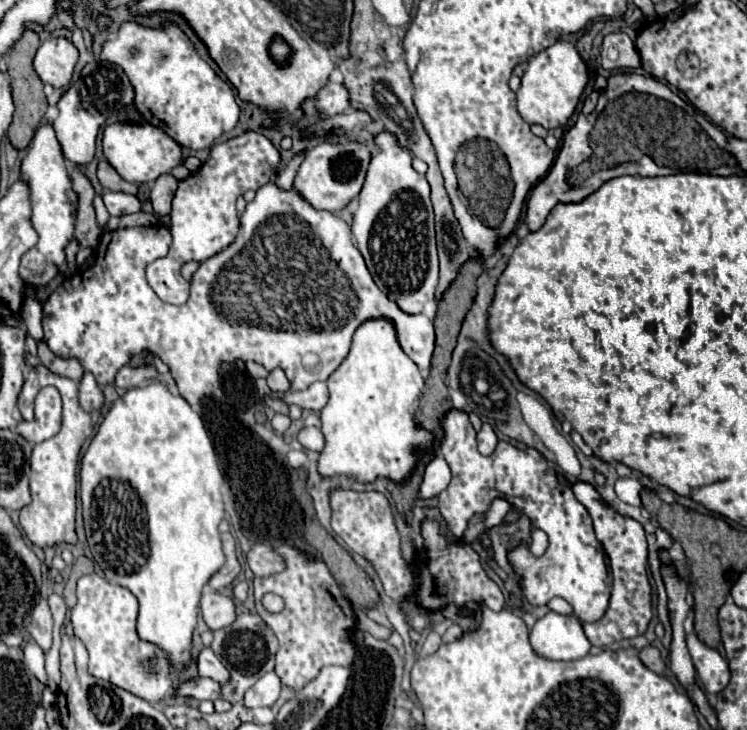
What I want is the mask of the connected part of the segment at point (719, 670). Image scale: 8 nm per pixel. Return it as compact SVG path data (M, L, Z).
M695 632L691 636L687 636L687 648L691 652L691 658L693 658L693 664L697 670L697 678L701 680L705 692L711 696L719 694L729 684L727 662L721 658L721 654L717 650L705 646L695 636Z

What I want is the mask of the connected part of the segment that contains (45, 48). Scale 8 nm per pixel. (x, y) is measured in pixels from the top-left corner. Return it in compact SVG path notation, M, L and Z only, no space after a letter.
M59 36L41 42L33 66L43 82L49 82L55 88L67 86L77 62L77 48L71 40Z

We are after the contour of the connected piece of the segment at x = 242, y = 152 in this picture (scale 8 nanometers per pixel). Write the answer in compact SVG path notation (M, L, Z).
M247 130L247 132L243 132L237 138L231 138L231 140L221 142L221 144L215 144L211 148L211 152L209 152L207 162L197 172L191 172L185 180L179 182L179 188L177 188L175 198L173 198L171 224L169 224L169 230L173 234L173 244L171 244L169 254L165 258L159 258L159 260L151 262L147 266L147 270L145 270L149 286L155 290L155 294L163 302L169 302L169 304L185 304L187 302L187 298L189 298L189 282L181 276L181 266L185 262L191 262L191 260L203 262L203 260L219 254L221 250L225 250L227 246L233 244L233 240L235 240L235 236L239 232L239 216L237 216L237 210L235 210L235 200L241 194L245 194L247 190L257 190L263 184L267 184L273 178L273 174L277 172L279 164L281 164L281 156L279 156L279 150L271 144L271 140L265 138L259 132Z

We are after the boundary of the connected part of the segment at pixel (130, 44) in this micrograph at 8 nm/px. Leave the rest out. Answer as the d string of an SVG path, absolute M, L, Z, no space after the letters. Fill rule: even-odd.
M133 20L125 22L119 36L105 42L101 58L113 60L125 70L135 88L135 106L143 118L173 134L173 140L185 148L211 148L211 144L223 132L233 130L239 120L239 106L231 86L199 58L193 44L175 26L151 30L135 24Z

